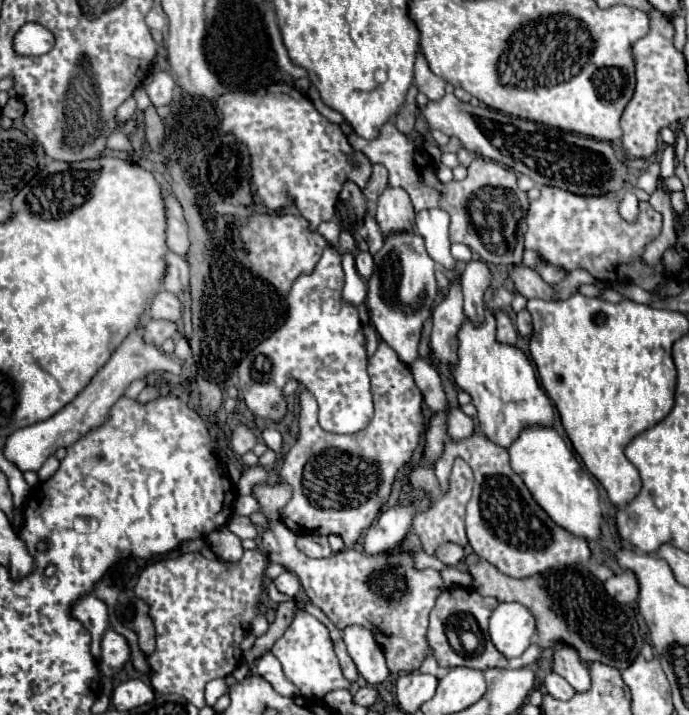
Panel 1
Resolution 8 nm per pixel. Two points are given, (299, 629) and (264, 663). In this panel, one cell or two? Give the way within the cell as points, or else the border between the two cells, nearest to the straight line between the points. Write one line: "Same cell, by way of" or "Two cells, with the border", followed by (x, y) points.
Two cells, with the border (271, 651), (280, 661), (286, 678), (298, 687), (300, 696)

